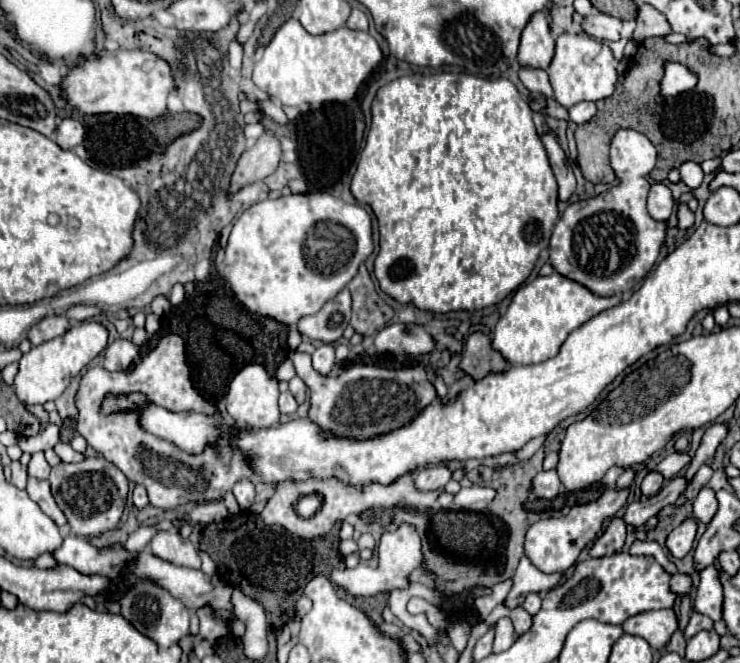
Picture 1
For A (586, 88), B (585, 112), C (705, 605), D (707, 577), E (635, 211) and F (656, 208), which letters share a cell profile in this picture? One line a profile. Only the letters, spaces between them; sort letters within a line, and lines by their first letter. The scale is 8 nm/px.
A
B
C D
E
F

